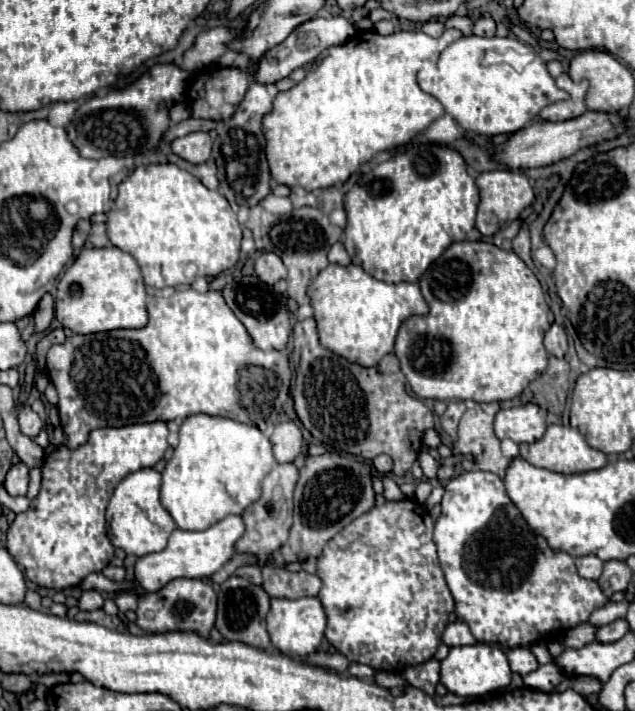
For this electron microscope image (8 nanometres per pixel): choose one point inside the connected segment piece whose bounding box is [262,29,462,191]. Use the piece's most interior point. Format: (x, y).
(363, 98)

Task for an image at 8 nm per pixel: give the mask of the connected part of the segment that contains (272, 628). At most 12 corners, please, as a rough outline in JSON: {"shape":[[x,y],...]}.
{"shape":[[318,597],[272,599],[272,645],[308,657],[326,629]]}

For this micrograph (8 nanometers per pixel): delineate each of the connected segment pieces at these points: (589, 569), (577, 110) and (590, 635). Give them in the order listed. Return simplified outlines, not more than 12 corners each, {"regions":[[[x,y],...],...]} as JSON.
{"regions":[[[596,555],[576,557],[578,575],[598,579],[604,561]],[[568,73],[556,85],[568,101],[544,107],[546,121],[568,121],[586,113],[588,83],[574,83]],[[580,623],[566,631],[564,647],[584,647],[596,639],[596,627]]]}

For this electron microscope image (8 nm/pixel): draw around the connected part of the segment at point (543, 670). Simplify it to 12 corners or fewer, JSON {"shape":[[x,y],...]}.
{"shape":[[554,663],[540,665],[524,677],[536,691],[552,691],[564,677]]}

